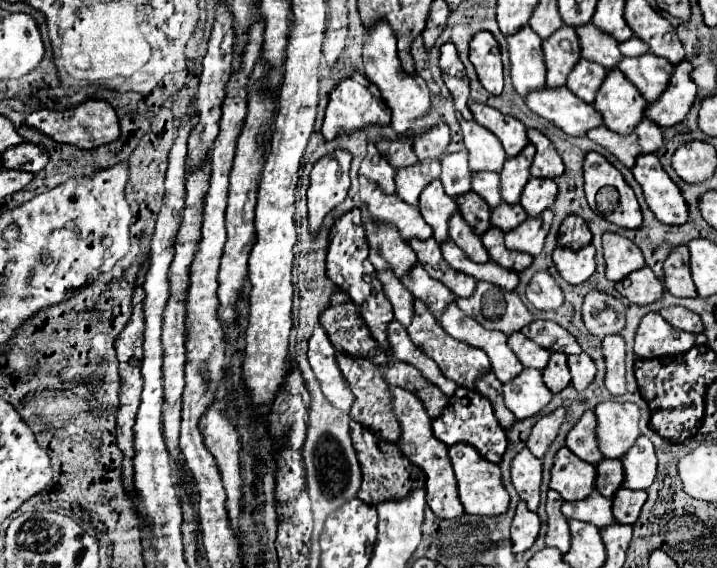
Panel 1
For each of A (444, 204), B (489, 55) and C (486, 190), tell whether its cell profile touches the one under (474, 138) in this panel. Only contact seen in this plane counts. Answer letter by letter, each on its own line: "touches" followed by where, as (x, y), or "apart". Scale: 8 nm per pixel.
A: apart
B: apart
C: touches (486, 170)

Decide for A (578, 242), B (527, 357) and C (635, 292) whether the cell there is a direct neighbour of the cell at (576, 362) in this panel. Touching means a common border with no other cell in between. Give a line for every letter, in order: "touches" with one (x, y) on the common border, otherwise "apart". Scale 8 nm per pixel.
A: apart
B: apart
C: apart

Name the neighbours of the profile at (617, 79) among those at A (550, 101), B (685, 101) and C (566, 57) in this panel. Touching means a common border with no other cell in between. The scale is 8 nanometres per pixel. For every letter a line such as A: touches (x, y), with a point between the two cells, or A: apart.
A: touches (599, 112)
B: touches (644, 110)
C: apart

